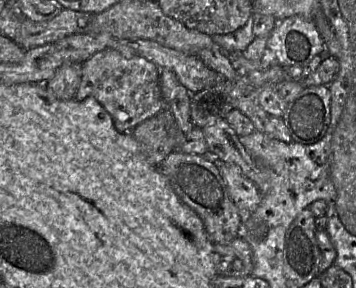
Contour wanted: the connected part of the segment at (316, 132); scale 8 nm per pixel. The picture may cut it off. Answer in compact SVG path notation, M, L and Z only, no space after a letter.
M328 86L304 88L288 102L283 121L293 141L310 145L321 140L331 120L331 92Z

